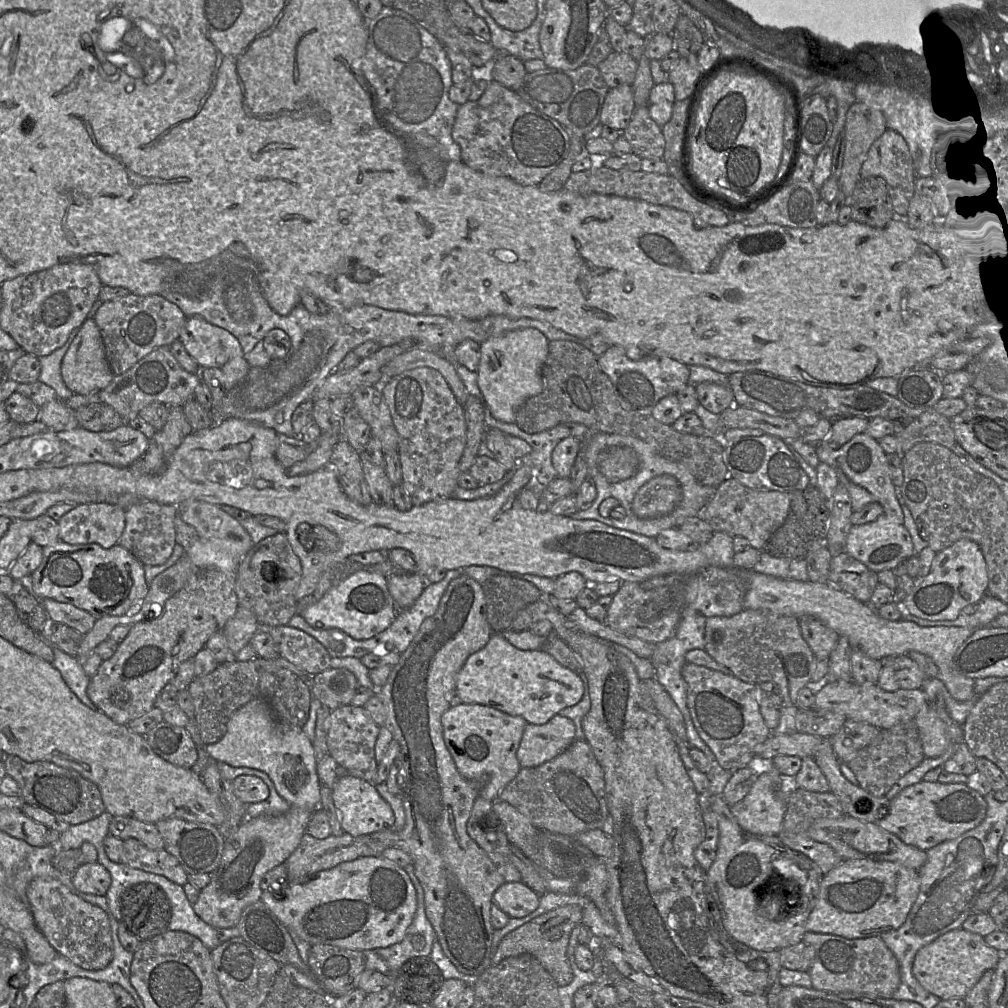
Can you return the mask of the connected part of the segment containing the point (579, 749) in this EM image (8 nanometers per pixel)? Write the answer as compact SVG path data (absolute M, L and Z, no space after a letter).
M586 740L573 741L563 752L541 765L521 768L516 777L499 793L499 799L515 807L541 831L565 836L575 837L585 831L601 829L609 816L604 772Z

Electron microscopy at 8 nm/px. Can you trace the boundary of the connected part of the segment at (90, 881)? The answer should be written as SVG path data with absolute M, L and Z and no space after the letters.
M99 862L83 863L72 875L72 882L81 892L105 896L111 885L111 875Z

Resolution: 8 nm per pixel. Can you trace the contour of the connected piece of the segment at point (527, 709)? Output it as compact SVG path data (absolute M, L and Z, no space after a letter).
M495 632L489 642L470 655L456 676L455 695L465 704L481 704L512 716L521 716L529 724L541 725L583 696L578 673L562 666L543 650L520 650Z

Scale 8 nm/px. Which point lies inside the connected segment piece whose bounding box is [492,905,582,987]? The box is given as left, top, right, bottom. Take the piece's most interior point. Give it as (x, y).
(545, 937)

